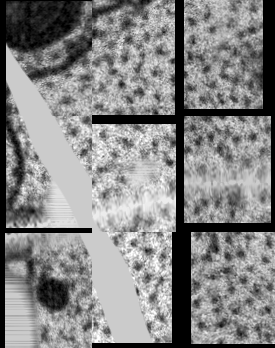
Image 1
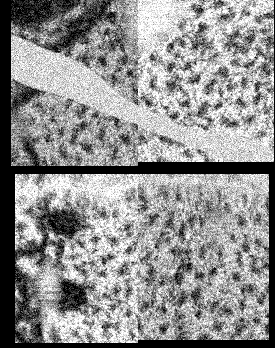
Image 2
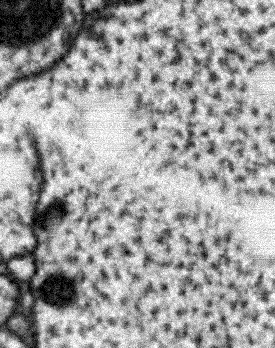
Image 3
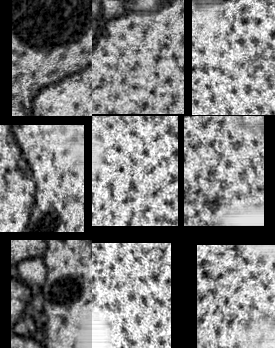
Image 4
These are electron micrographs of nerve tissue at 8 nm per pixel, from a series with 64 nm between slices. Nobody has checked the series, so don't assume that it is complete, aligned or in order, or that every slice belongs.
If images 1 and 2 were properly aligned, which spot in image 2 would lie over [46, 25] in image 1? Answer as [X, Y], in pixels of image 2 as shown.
[45, 0]

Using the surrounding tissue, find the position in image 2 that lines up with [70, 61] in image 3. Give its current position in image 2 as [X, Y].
[93, 37]

